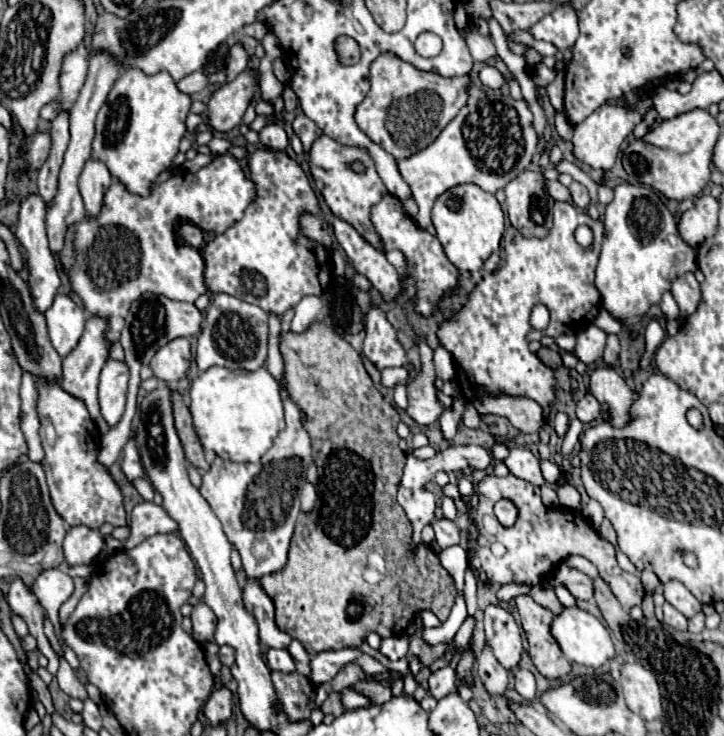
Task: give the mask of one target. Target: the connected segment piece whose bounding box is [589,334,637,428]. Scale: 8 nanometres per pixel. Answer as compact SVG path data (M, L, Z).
M615 334L607 336L607 348L603 354L603 366L595 368L591 374L591 394L607 406L611 414L611 424L623 428L629 424L629 408L637 400L637 392L631 390L625 380L615 372L615 360L619 354L619 340Z

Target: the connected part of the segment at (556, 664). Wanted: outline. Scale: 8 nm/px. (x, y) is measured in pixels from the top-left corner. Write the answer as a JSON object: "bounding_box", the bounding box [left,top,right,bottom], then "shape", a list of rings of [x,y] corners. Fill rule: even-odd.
{"bounding_box":[515,594,571,678],"shape":[[[529,594],[515,596],[523,630],[529,640],[529,656],[545,678],[561,678],[571,672],[571,662],[563,656],[559,644],[549,632],[553,612],[539,606]]]}

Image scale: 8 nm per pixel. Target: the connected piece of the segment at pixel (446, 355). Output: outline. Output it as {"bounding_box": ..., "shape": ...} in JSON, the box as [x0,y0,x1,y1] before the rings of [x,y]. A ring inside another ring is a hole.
{"bounding_box":[433,345,455,382],"shape":[[[441,345],[433,353],[436,375],[443,382],[452,380],[455,377],[455,363],[451,354]]]}

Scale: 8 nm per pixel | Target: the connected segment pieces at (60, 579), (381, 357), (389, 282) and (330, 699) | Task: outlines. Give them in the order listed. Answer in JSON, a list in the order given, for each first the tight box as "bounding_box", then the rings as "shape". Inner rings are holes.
[{"bounding_box":[33,568,80,670],"shape":[[[51,568],[39,574],[39,578],[33,584],[33,594],[37,596],[39,604],[45,608],[49,620],[53,622],[55,634],[62,647],[64,658],[73,668],[77,670],[80,667],[76,654],[64,643],[61,636],[61,628],[59,618],[57,618],[57,610],[59,606],[73,594],[73,578],[69,574],[65,574],[59,568]]]},{"bounding_box":[363,306,411,370],"shape":[[[375,306],[367,314],[365,332],[367,336],[363,342],[363,354],[373,362],[377,370],[385,370],[389,366],[411,366],[411,360],[405,354],[395,328]]]},{"bounding_box":[331,218,401,302],"shape":[[[335,218],[331,228],[339,246],[351,260],[351,266],[373,282],[385,302],[393,302],[399,296],[401,282],[397,270],[389,264],[385,254],[377,252],[369,242],[363,240],[363,236],[351,224],[339,218]]]},{"bounding_box":[321,692,345,716],"shape":[[[333,692],[331,696],[327,696],[327,700],[323,702],[321,710],[323,710],[325,714],[333,714],[333,716],[341,716],[341,714],[345,712],[345,708],[343,708],[343,702],[341,702],[341,694],[339,694],[339,692]]]}]

